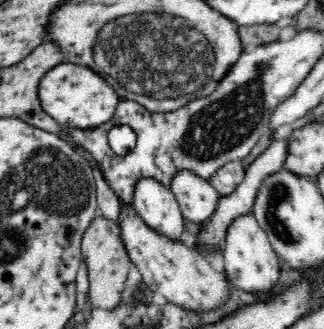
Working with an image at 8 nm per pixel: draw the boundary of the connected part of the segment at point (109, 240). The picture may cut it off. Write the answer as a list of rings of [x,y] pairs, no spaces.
[[[97,217],[84,232],[81,239],[82,259],[87,267],[89,277],[89,301],[92,308],[113,310],[120,303],[120,295],[124,290],[124,282],[128,277],[128,269],[132,267],[129,255],[121,238],[121,229],[118,219]]]

